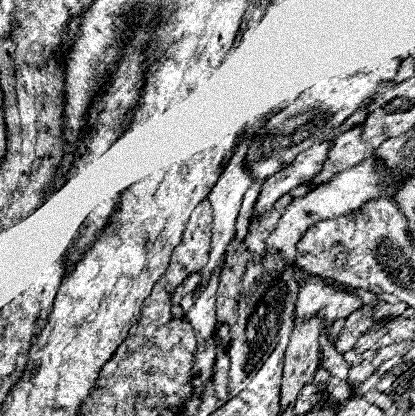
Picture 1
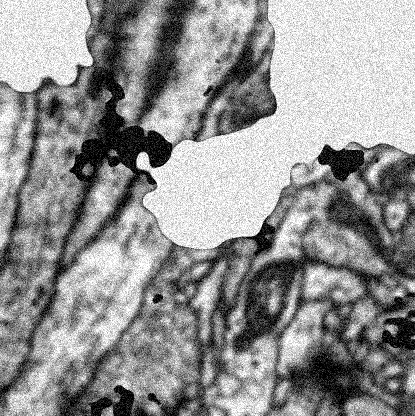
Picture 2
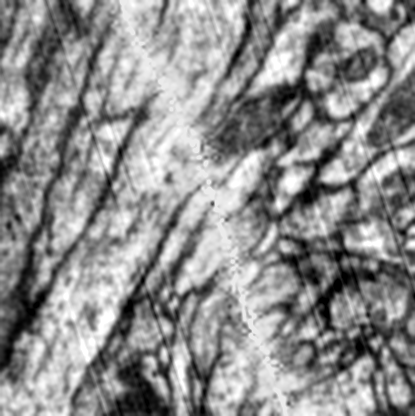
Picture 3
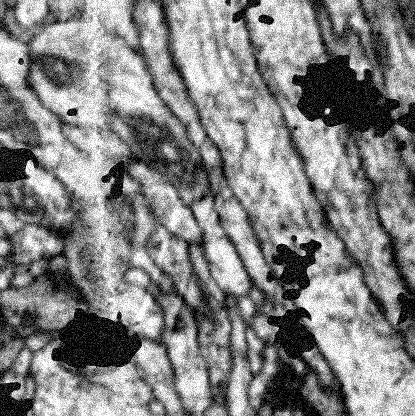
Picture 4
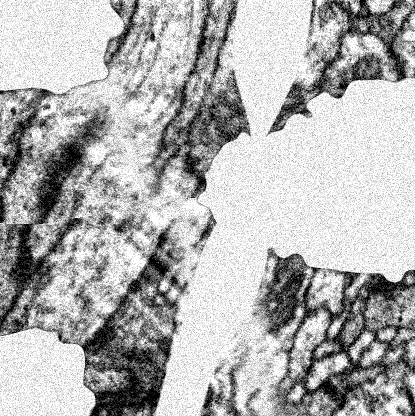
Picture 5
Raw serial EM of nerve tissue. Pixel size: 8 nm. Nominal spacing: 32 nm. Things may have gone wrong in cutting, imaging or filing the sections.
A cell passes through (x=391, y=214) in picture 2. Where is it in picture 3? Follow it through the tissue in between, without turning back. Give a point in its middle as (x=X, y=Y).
(x=405, y=214)

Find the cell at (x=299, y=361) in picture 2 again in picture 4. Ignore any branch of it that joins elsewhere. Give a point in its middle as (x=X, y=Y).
(x=150, y=356)

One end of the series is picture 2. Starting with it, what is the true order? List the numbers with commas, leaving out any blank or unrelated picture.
2, 1, 5, 3, 4

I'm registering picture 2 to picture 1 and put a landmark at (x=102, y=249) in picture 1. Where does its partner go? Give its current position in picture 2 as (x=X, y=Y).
(x=103, y=236)

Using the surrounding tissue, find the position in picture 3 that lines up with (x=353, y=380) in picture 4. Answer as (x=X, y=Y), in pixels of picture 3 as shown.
(x=66, y=383)

